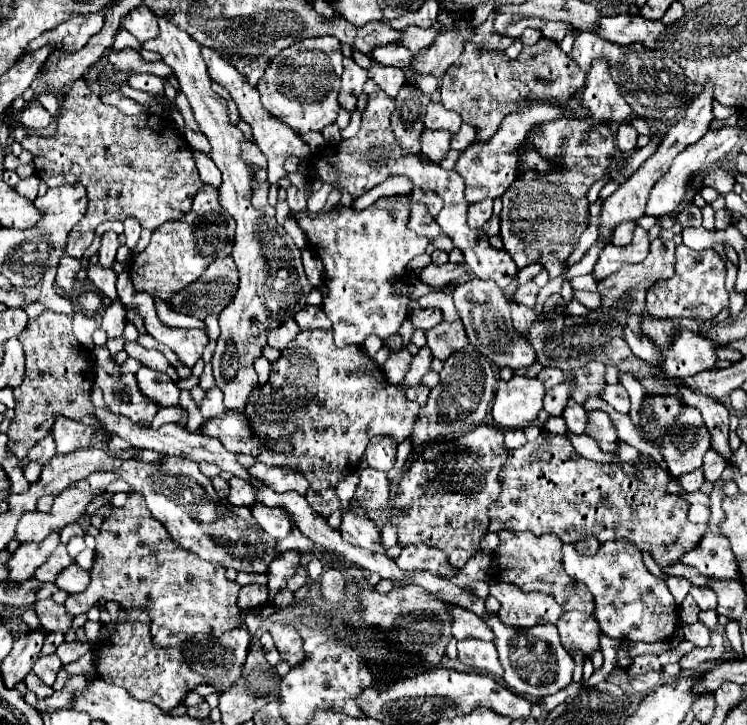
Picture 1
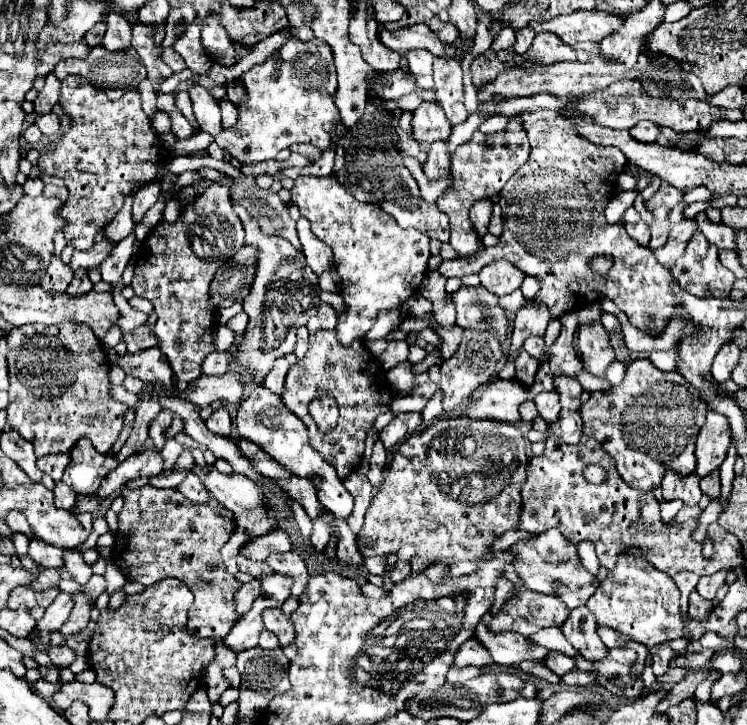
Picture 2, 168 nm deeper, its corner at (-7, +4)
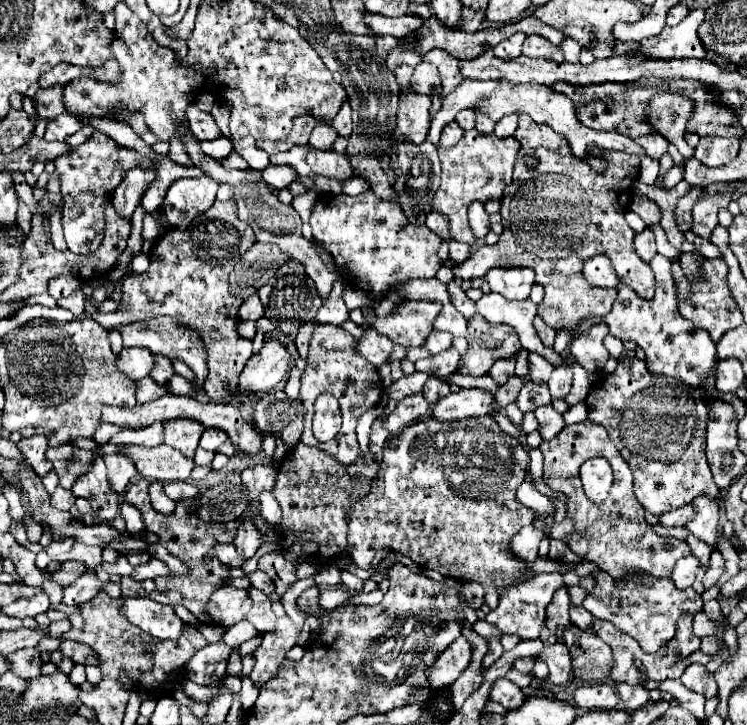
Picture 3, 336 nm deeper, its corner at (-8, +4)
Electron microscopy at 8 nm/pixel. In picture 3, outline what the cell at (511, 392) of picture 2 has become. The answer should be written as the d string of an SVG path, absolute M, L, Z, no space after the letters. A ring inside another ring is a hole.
M462 389L458 393L450 393L436 401L432 407L432 417L440 421L456 421L466 417L488 415L496 411L494 395L482 389Z

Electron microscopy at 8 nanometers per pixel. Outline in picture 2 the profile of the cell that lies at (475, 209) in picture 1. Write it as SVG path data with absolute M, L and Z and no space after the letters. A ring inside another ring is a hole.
M483 199L471 207L471 223L475 225L475 229L481 237L487 233L491 213L493 213L493 205L487 199Z

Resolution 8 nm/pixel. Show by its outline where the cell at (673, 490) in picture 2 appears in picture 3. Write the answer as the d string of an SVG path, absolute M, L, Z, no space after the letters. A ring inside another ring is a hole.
M686 505L682 509L676 509L676 511L670 511L670 513L664 513L658 517L658 523L662 527L684 527L686 521L690 521L694 515L694 509L692 505Z

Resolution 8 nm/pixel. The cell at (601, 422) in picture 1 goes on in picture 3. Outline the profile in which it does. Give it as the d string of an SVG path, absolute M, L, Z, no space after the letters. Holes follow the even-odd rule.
M622 357L614 373L610 373L598 387L594 387L588 393L586 407L588 419L606 427L610 439L618 445L622 459L630 465L634 473L634 493L638 501L644 505L644 509L652 511L654 515L662 515L692 503L700 495L706 495L710 499L720 497L720 489L712 479L704 453L708 409L700 389L692 389L672 377L652 375L646 369L646 363L638 357Z

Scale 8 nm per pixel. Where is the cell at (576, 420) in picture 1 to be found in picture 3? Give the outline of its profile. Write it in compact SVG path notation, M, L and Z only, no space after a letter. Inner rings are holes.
M566 365L556 367L552 373L552 379L548 381L548 387L550 387L552 399L564 399L572 387L572 369Z

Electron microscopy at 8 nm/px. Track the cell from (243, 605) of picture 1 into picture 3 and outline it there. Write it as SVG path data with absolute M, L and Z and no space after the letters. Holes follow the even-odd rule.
M222 587L216 593L212 593L212 599L206 607L206 615L216 627L228 629L234 623L238 623L248 613L248 609L250 599L246 595L246 589Z

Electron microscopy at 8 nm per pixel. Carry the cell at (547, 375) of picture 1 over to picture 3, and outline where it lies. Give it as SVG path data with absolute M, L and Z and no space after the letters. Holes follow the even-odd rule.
M528 383L528 385L524 385L524 389L520 391L516 403L518 403L518 407L522 409L522 413L534 411L536 407L550 403L550 391L548 391L546 385Z

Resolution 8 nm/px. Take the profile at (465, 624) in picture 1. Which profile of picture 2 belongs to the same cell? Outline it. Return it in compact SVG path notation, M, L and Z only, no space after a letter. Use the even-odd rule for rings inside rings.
M479 621L479 627L475 627L475 637L489 649L493 661L501 665L515 665L521 661L543 661L547 655L545 647L531 643L521 633L493 633L483 621Z

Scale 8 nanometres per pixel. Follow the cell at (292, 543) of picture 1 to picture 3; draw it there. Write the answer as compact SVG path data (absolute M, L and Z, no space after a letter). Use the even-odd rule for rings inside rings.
M216 545L216 557L220 557L220 561L230 569L236 569L244 563L242 553L238 553L234 545Z

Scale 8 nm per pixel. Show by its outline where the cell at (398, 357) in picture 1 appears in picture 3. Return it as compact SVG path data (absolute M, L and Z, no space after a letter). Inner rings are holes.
M364 327L362 339L356 341L356 351L360 351L360 355L368 359L368 363L372 363L374 367L380 367L390 357L392 345L394 343L390 339L384 339L384 335L378 335L374 327Z

